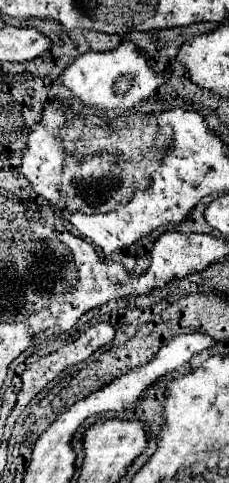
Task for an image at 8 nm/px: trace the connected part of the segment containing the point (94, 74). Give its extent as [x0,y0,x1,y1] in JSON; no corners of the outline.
[60,43,166,115]

